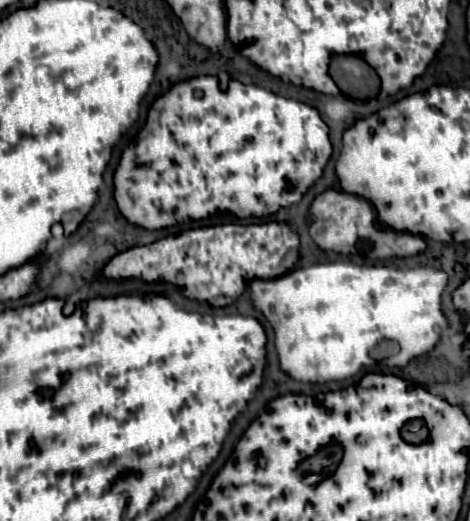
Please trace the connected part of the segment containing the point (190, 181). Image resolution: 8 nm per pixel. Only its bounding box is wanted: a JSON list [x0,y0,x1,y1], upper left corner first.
[114,76,332,230]

